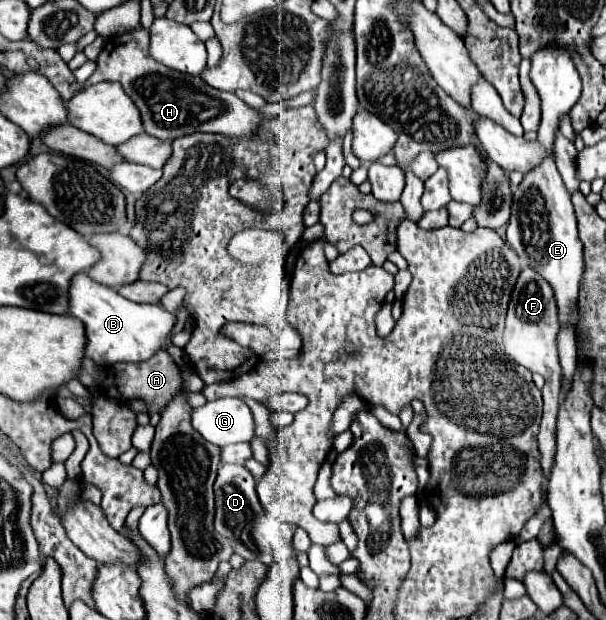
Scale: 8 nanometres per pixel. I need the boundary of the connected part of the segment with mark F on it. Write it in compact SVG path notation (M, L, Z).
M523 268L513 290L509 296L509 310L505 318L505 332L503 332L503 348L505 354L517 360L517 364L525 366L531 372L539 372L545 378L543 386L543 420L539 428L539 452L541 452L541 468L545 474L543 482L543 498L547 498L549 476L555 462L555 424L557 424L557 410L561 404L561 368L557 358L557 332L559 332L559 314L557 314L557 300L551 284L531 268Z

